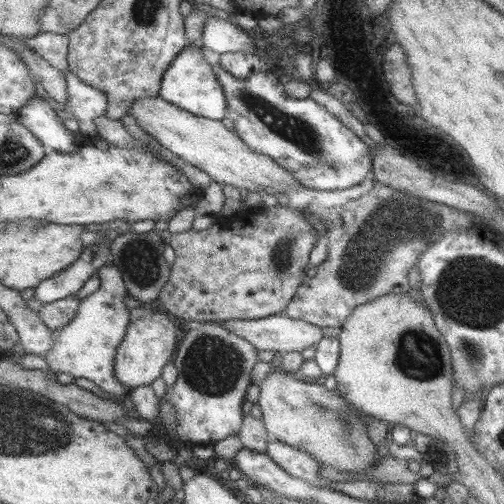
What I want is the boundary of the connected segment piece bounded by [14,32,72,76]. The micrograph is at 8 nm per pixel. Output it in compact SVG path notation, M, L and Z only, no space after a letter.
M44 32L36 38L14 38L17 42L34 48L45 60L49 60L54 66L57 66L66 76L72 71L69 59L71 54L70 35Z

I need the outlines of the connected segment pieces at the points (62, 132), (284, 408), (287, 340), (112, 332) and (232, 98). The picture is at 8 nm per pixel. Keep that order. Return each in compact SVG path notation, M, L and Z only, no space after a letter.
M40 93L26 105L18 118L48 147L49 150L64 154L76 154L83 149L80 135L66 128L64 118L46 102Z
M280 368L272 369L259 389L257 403L271 438L312 454L320 466L343 474L357 472L353 481L376 482L381 486L388 484L370 475L378 460L384 458L385 451L371 442L362 415L338 392L328 390L321 381L310 382Z
M286 314L268 315L264 318L255 318L248 320L229 320L219 321L235 336L247 340L258 351L273 351L285 353L288 351L303 351L309 346L316 346L325 336L324 329L321 326L300 320L290 318Z
M104 265L97 273L101 280L100 288L84 299L81 312L68 326L56 330L55 347L45 359L56 373L65 372L76 378L88 378L113 396L128 396L131 389L116 378L113 362L118 345L133 324L130 302L126 302L131 292L122 271L116 265Z
M219 64L212 65L226 95L226 117L234 124L233 130L254 151L267 154L280 166L289 170L306 188L338 190L360 184L373 172L373 156L368 147L350 128L310 97L287 96L284 84L272 72L258 72L250 78L238 80Z

